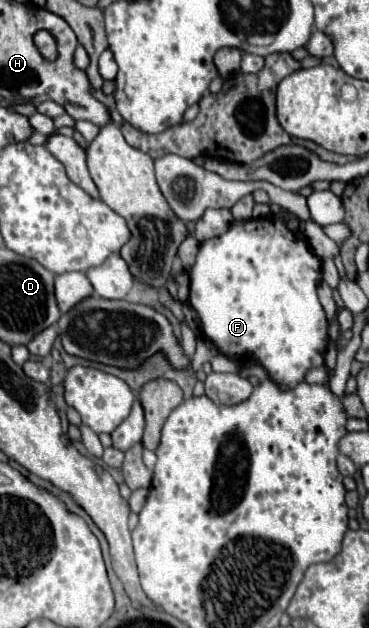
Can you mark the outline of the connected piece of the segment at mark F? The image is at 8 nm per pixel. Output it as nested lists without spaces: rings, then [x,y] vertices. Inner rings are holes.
[[[274,216],[272,218],[258,218],[258,220],[244,220],[244,222],[234,222],[224,234],[216,236],[216,238],[210,238],[206,242],[200,244],[200,250],[198,250],[198,256],[196,256],[196,262],[190,270],[190,306],[198,312],[200,316],[200,322],[202,322],[202,336],[206,340],[210,340],[212,344],[216,344],[216,348],[228,356],[230,360],[254,360],[258,362],[260,366],[264,366],[270,374],[270,378],[280,384],[280,386],[286,386],[286,388],[294,388],[298,382],[304,380],[304,374],[310,370],[310,368],[316,368],[316,366],[322,366],[324,364],[324,352],[326,352],[326,346],[328,346],[328,322],[326,322],[326,316],[324,316],[324,310],[318,302],[318,296],[316,296],[316,286],[318,282],[322,280],[322,270],[320,270],[320,260],[310,252],[306,240],[296,234],[296,232],[290,232],[284,224],[284,220],[280,216]]]

